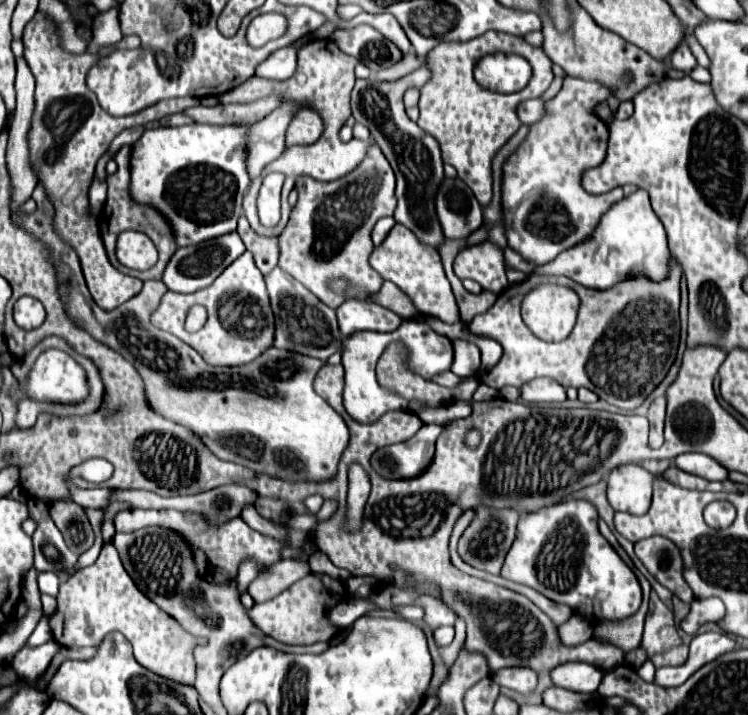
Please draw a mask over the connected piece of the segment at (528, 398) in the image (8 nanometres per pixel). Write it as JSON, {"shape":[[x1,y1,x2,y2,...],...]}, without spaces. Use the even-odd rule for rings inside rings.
{"shape":[[535,378,521,388,521,400,527,404,533,402,565,402,567,394,561,384,549,378]]}

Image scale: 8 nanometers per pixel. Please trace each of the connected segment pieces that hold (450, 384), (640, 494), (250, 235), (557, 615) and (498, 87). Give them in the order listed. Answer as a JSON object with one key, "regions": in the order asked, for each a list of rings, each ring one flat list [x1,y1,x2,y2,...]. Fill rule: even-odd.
{"regions":[[[443,372,441,376,437,376,437,384,445,386,445,388,457,388,463,382,463,378,455,376,453,372]],[[637,464,613,468,607,478,607,500,613,510,643,515,651,504,653,476]],[[245,216,239,218,237,232,239,232,245,248,253,254,257,268,263,274,269,274,277,266,277,238,263,238,263,236,255,234]],[[501,576,495,580,495,584,527,596,527,598,529,598,533,604,537,604,555,624,567,622,567,620,571,618,571,614,573,614,573,612,569,612,569,608,565,608,565,604,555,604,553,600,545,598,541,592,537,592,537,590,533,590,533,588,529,588,529,586,523,586,523,584,517,584,517,582,509,582,509,580,501,578]],[[487,54,479,60,475,80,493,92,519,92,531,80,533,68,519,54]]]}

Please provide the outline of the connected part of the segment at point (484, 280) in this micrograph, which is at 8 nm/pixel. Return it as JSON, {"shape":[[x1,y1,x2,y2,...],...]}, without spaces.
{"shape":[[489,240,459,252,453,268,459,278,471,278,495,294,505,290,509,284,505,276,503,250]]}

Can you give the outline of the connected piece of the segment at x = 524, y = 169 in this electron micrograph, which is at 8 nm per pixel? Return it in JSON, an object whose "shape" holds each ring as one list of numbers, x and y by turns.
{"shape":[[565,76,559,94,545,102,545,118,531,126,525,142,505,162,503,210,507,240,527,260,547,264,561,252,587,240,593,236,601,216,623,198,621,188,593,196,579,184,581,172,599,166,605,158,609,130,599,116,593,116,593,106,605,102,609,96,613,96,613,88,601,82]]}

